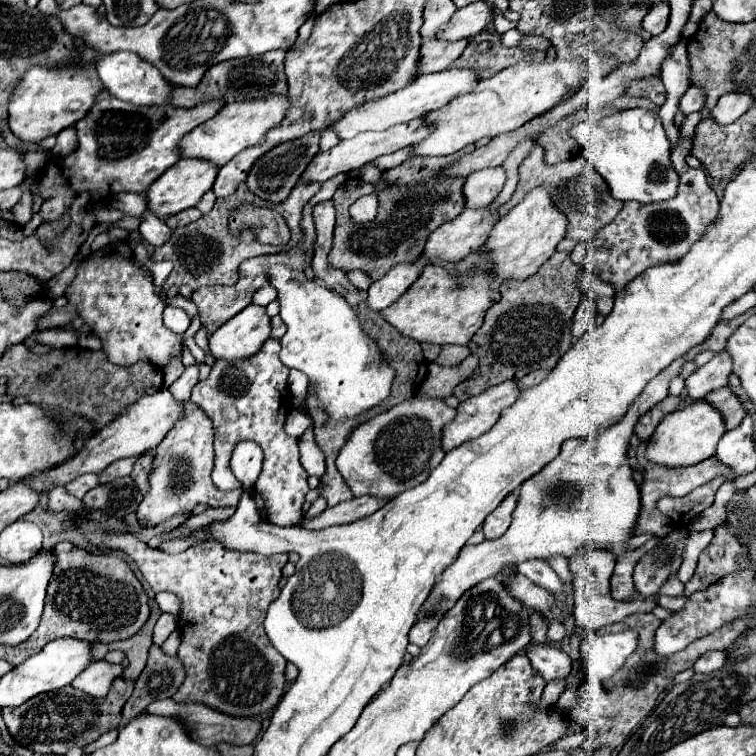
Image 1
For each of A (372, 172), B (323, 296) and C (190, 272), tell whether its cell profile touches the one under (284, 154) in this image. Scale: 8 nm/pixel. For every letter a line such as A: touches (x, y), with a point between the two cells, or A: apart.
A: apart
B: apart
C: touches (247, 189)

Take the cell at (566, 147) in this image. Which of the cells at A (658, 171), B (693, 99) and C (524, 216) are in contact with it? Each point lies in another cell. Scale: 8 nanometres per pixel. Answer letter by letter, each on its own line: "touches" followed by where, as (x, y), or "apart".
A: touches (575, 138)
B: apart
C: apart

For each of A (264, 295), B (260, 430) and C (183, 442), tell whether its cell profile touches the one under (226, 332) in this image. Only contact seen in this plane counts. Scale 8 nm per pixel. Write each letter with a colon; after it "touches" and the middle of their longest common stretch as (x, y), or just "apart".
A: touches (259, 305)
B: touches (244, 358)
C: apart

